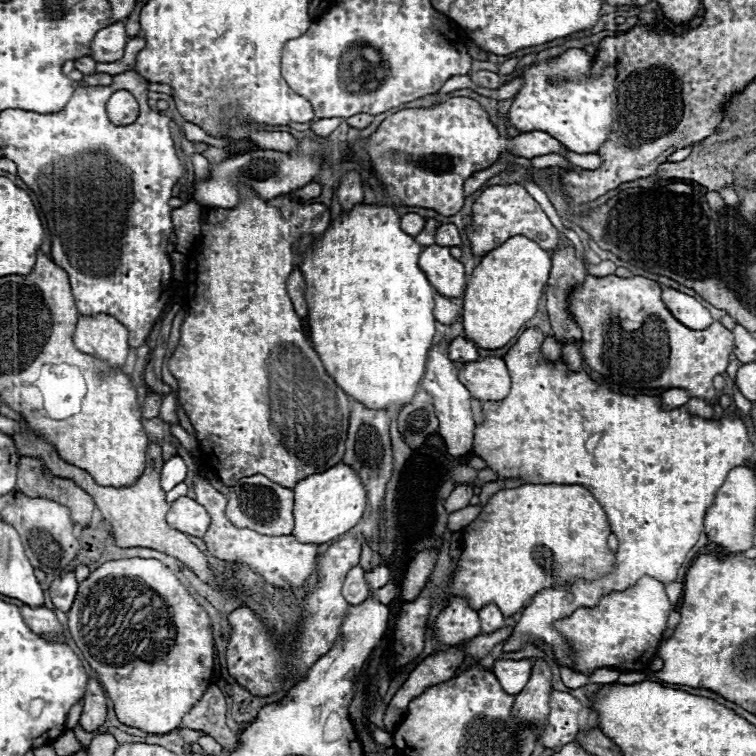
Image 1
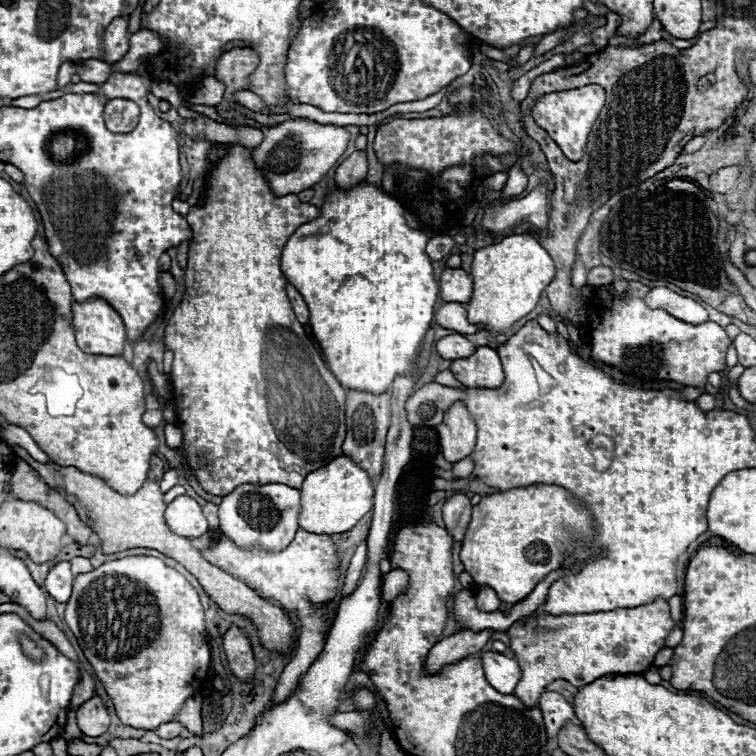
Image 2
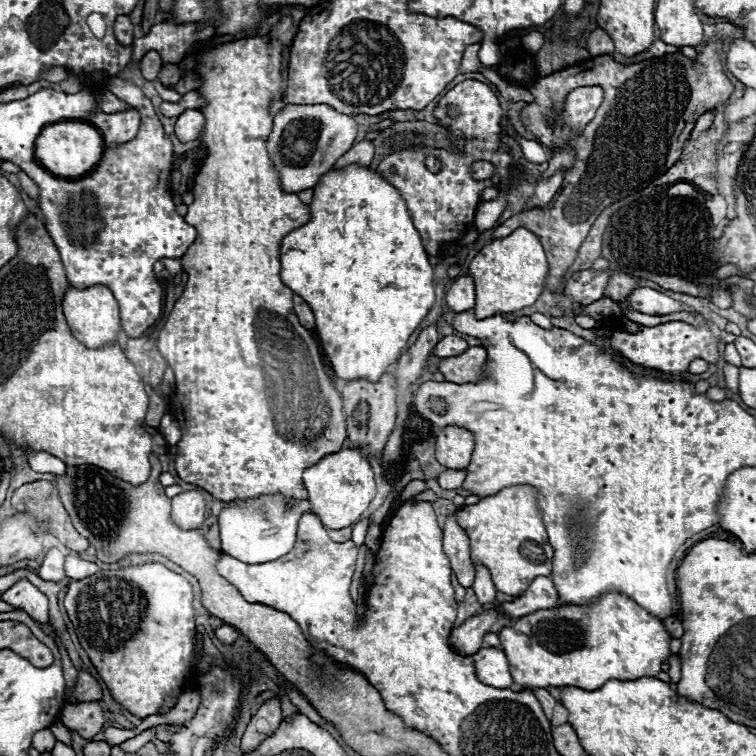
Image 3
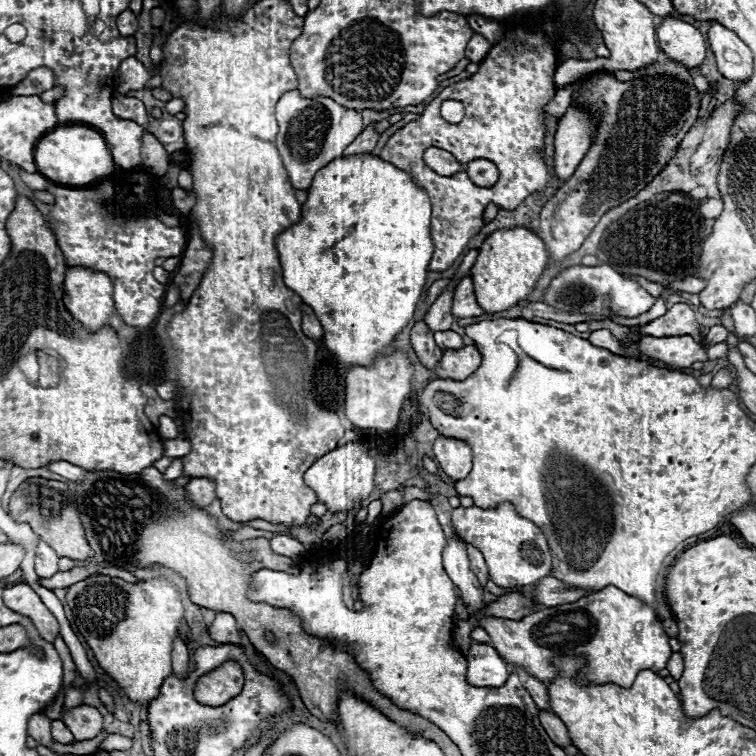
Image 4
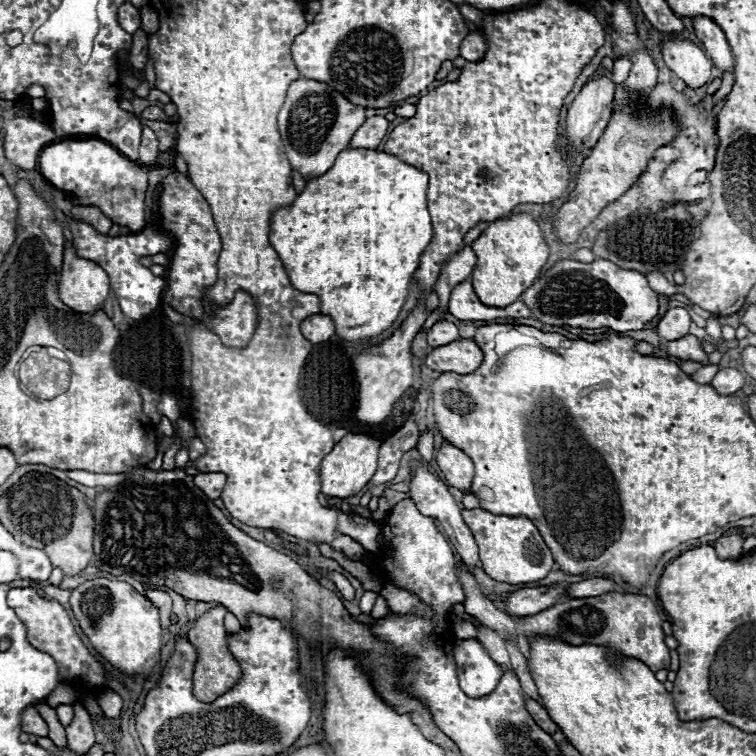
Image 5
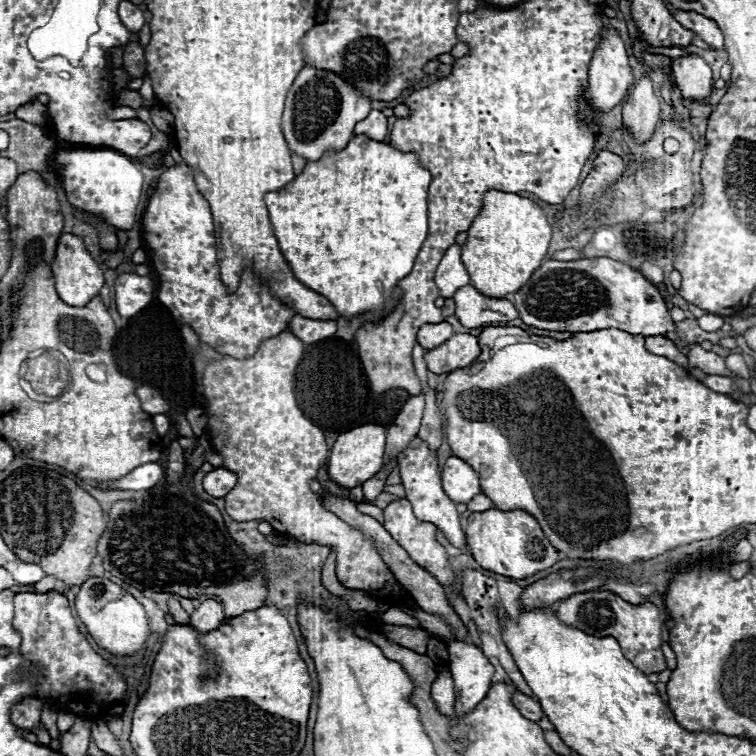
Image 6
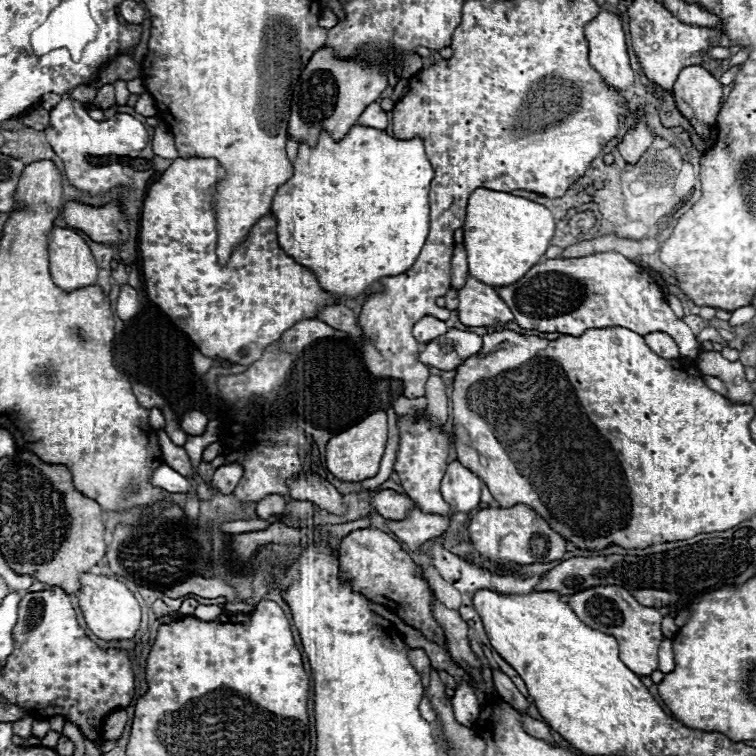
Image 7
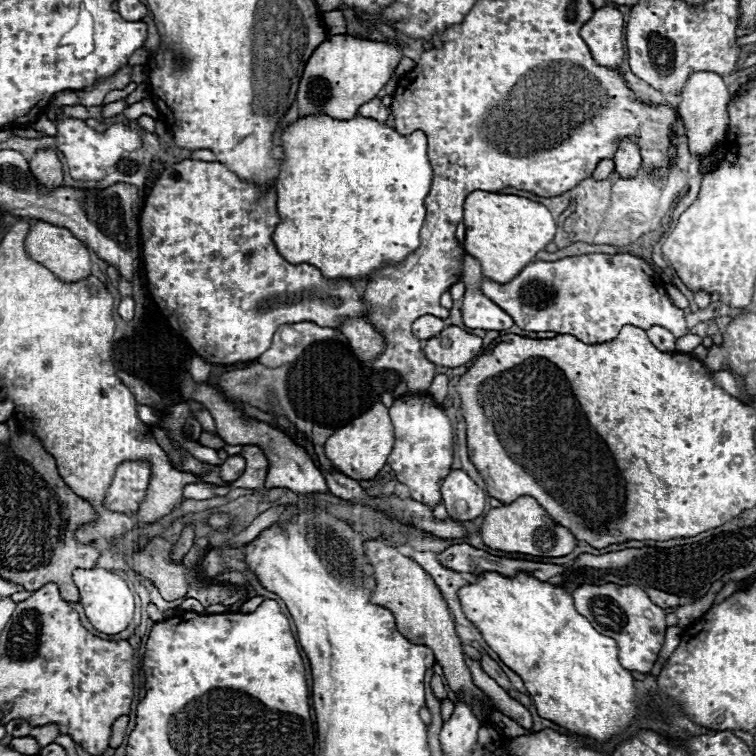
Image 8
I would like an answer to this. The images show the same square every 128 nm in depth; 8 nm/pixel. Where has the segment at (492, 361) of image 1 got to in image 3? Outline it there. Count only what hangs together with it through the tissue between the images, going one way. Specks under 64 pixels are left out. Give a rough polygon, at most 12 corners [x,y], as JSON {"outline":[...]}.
{"outline":[[474,346],[444,358],[440,372],[448,382],[466,384],[480,378],[486,350]]}

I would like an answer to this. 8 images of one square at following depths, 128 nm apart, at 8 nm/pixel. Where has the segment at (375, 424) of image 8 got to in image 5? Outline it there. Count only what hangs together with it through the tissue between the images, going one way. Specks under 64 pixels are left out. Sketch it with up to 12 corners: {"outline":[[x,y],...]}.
{"outline":[[346,434],[322,460],[322,492],[348,498],[378,468],[380,440]]}

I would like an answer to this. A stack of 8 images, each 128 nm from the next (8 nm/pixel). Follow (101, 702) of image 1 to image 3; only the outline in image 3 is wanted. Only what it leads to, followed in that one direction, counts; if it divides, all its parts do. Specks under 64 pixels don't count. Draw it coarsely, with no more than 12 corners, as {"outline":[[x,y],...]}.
{"outline":[[98,702],[64,704],[60,720],[86,740],[104,728]]}

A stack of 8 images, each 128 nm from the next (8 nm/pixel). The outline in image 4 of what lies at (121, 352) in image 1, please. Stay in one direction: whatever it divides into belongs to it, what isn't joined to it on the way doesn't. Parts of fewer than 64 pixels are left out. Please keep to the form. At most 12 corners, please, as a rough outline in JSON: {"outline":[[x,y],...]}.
{"outline":[[66,268],[64,306],[90,332],[114,312],[110,278]]}

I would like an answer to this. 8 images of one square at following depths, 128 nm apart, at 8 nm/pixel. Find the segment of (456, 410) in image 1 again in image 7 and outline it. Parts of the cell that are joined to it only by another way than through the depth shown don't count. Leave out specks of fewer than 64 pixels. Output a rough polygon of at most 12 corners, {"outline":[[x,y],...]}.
{"outline":[[458,460],[440,492],[452,512],[480,506],[482,480]]}

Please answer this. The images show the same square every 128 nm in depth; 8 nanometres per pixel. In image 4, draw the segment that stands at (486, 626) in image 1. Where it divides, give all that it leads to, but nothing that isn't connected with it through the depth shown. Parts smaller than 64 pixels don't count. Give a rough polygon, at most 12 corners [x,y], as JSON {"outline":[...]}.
{"outline":[[464,542],[472,572],[484,586],[488,568],[478,548]]}

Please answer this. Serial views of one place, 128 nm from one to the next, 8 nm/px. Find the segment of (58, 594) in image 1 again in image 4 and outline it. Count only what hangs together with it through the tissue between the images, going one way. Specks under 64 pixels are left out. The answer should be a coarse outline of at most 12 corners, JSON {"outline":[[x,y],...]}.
{"outline":[[44,542],[36,544],[36,574],[50,578],[58,572],[58,556]]}

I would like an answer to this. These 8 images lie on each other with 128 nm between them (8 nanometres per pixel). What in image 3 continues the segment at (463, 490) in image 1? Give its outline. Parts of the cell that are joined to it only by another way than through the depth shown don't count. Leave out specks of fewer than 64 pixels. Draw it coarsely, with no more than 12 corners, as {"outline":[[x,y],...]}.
{"outline":[[450,516],[444,554],[456,580],[472,588],[474,562],[466,532]]}

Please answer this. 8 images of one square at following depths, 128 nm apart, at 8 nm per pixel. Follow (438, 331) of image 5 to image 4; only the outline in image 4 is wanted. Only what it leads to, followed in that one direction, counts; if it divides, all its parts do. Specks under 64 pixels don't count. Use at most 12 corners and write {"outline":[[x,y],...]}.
{"outline":[[454,330],[434,332],[436,344],[462,348],[462,336]]}

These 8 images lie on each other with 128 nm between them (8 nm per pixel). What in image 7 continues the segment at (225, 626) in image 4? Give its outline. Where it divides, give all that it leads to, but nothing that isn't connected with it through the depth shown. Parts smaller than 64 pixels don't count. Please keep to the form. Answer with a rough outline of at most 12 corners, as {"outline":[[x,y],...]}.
{"outline":[[202,606],[194,612],[200,620],[214,620],[222,614],[220,606]]}

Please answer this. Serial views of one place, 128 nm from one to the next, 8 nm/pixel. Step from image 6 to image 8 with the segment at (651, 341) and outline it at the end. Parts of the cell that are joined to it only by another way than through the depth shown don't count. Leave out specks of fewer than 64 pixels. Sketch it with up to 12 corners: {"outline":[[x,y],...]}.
{"outline":[[662,326],[646,330],[648,338],[662,352],[672,352],[674,336]]}

